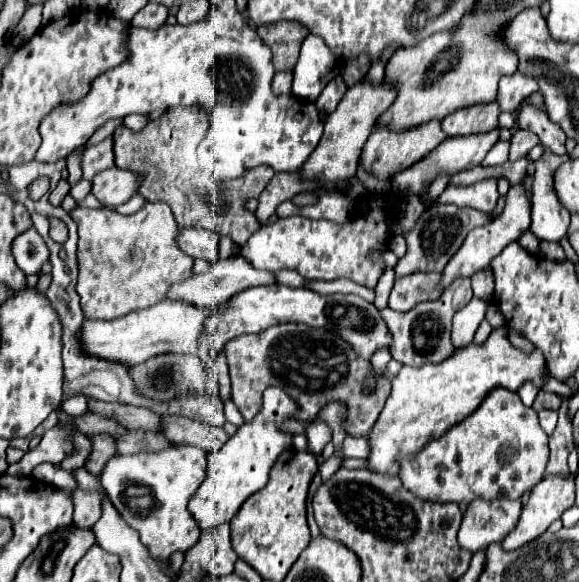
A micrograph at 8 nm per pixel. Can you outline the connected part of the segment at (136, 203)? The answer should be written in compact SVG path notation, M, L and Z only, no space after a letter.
M138 193L134 195L134 197L130 197L126 203L122 203L122 205L118 205L116 207L116 211L120 211L120 213L134 213L134 211L138 211L138 209L142 209L142 205L144 205L146 201L144 201L144 197L140 197Z

